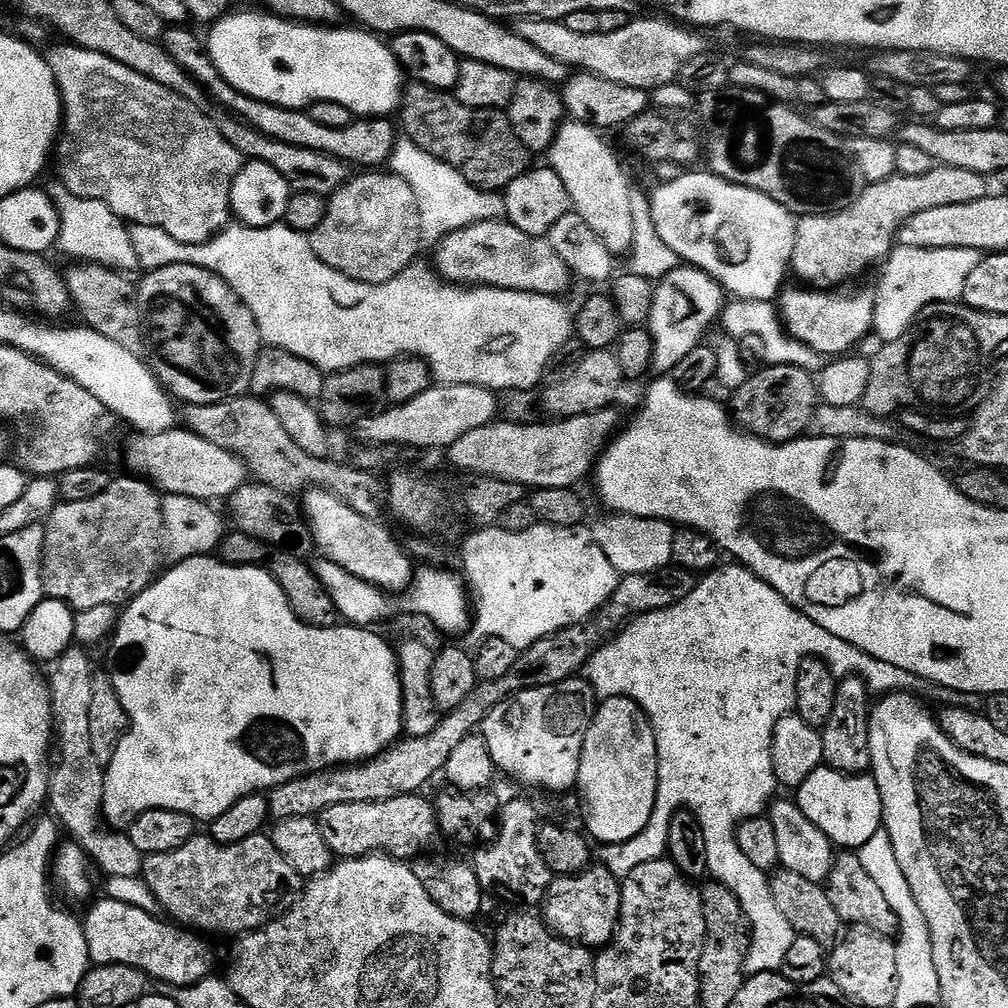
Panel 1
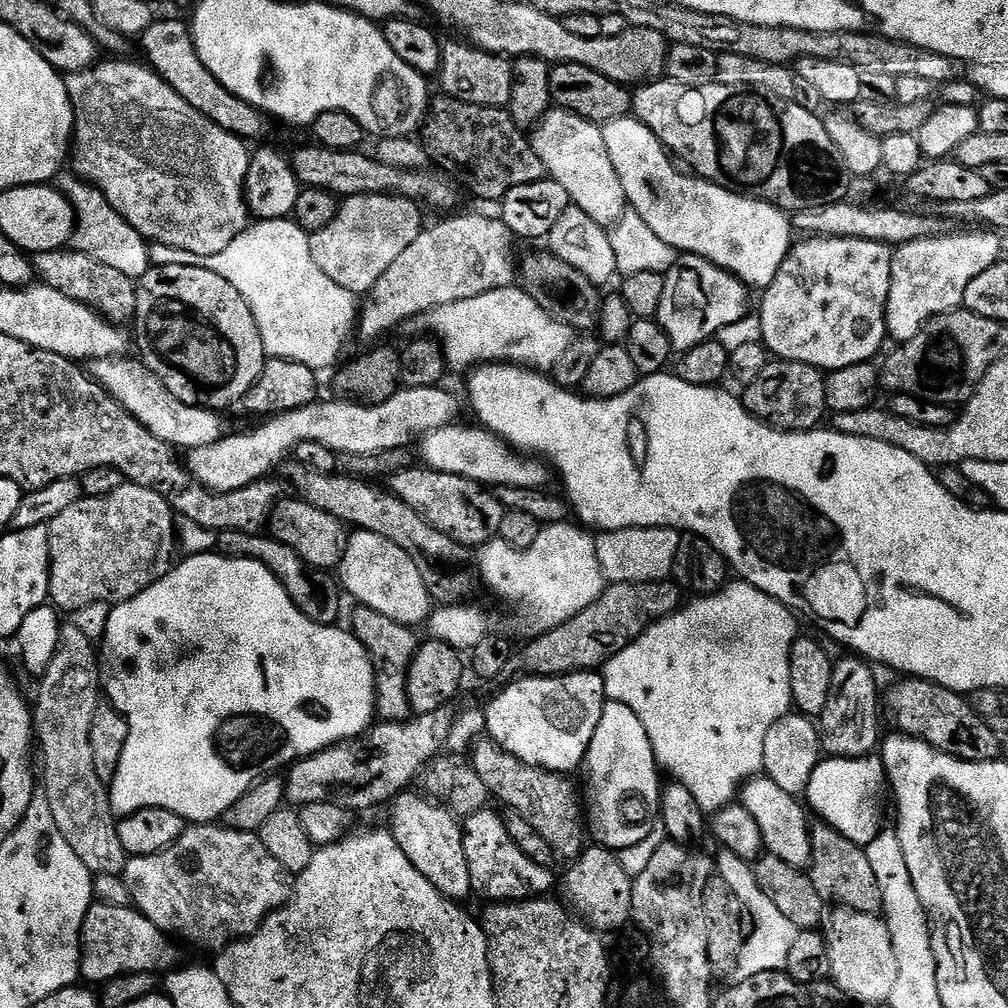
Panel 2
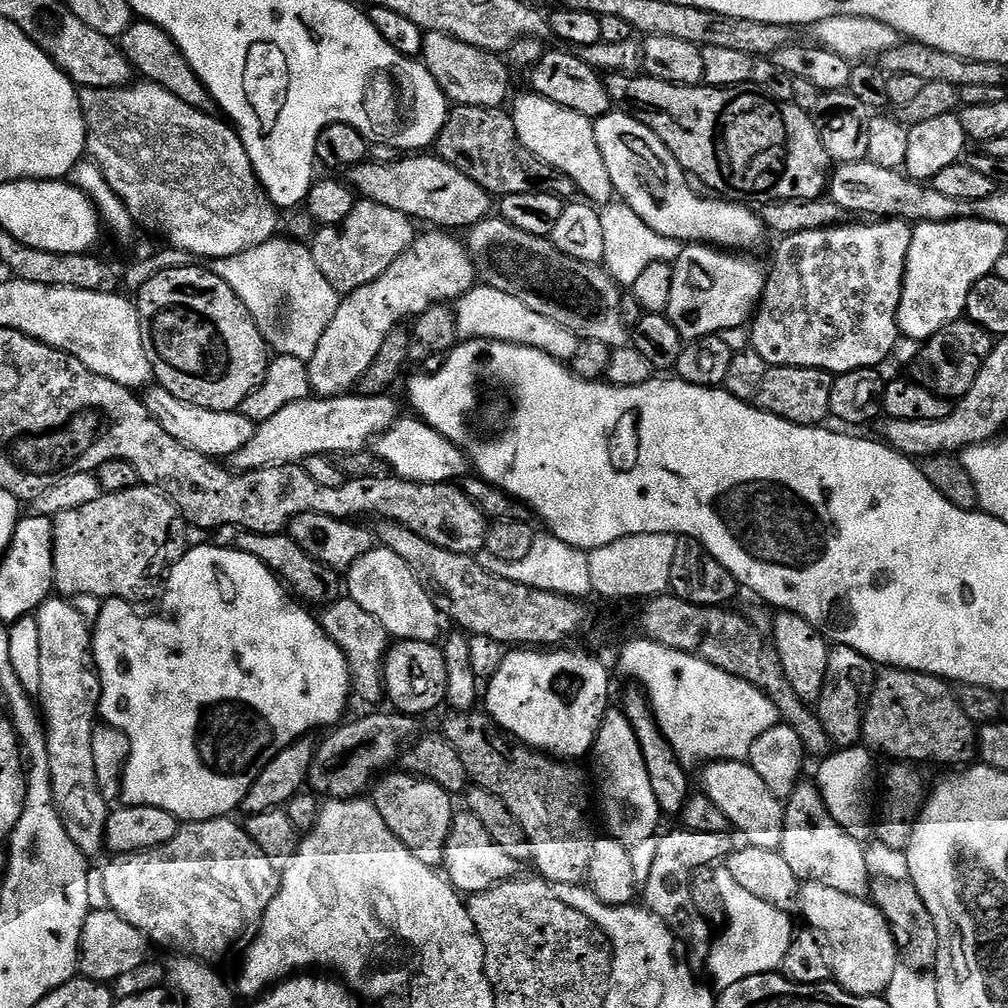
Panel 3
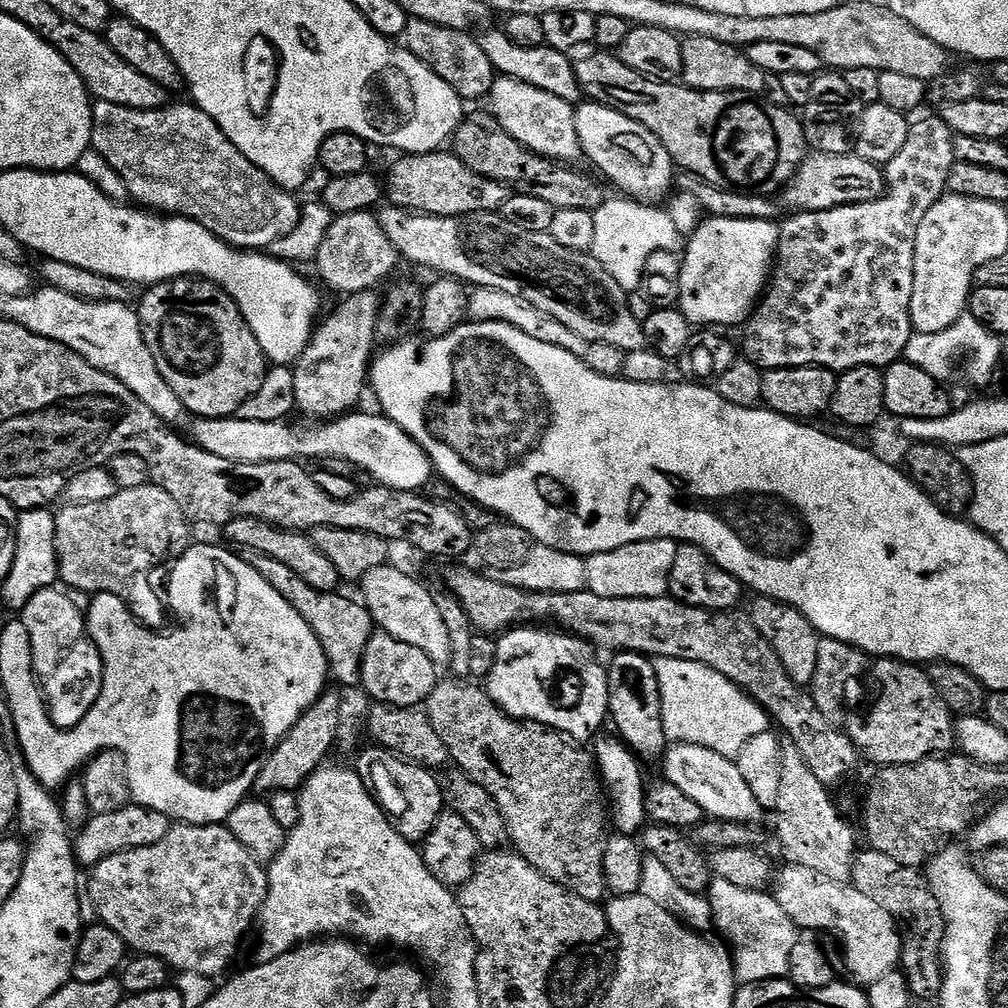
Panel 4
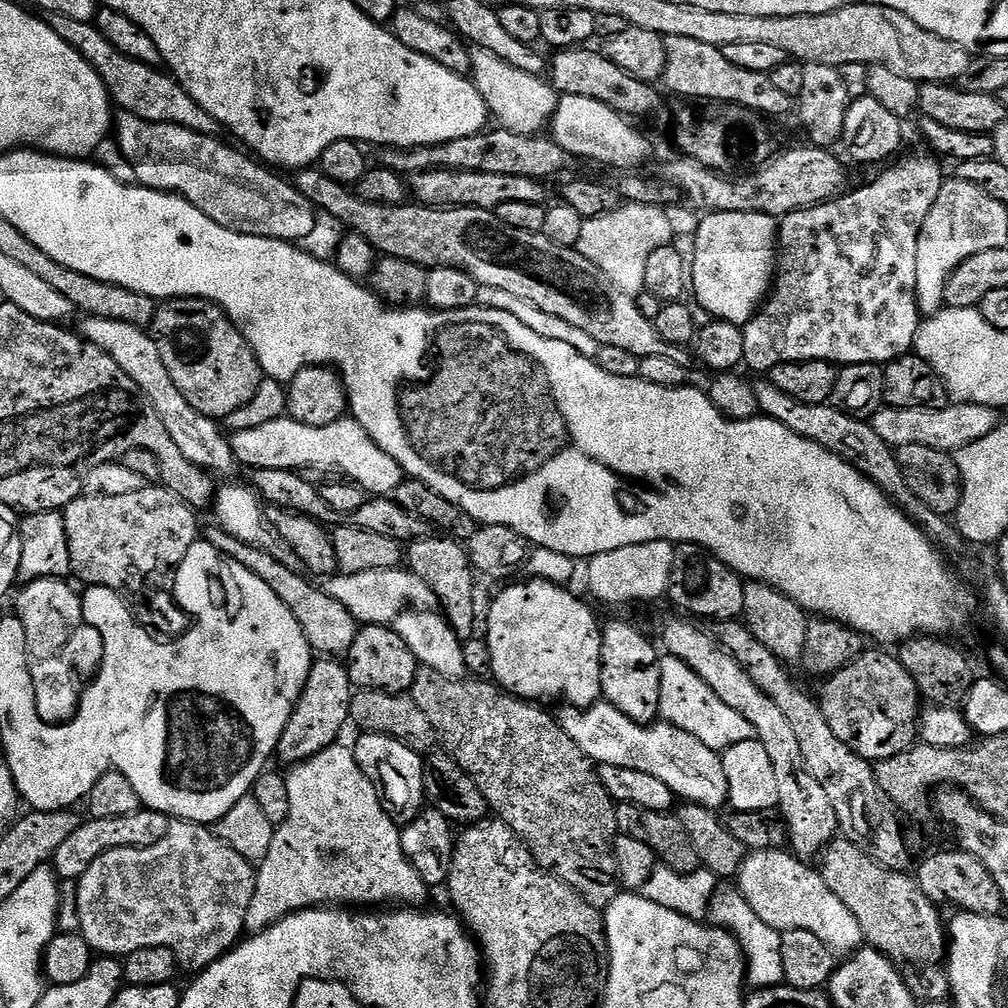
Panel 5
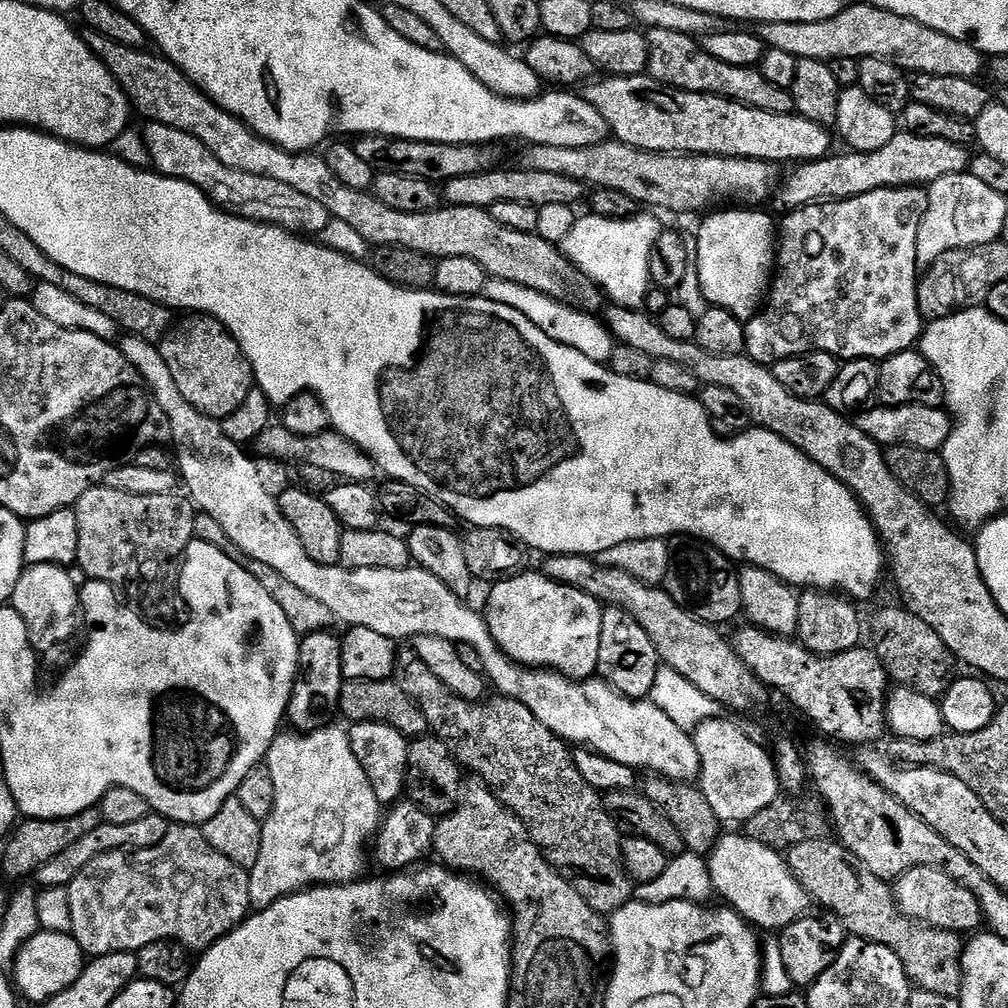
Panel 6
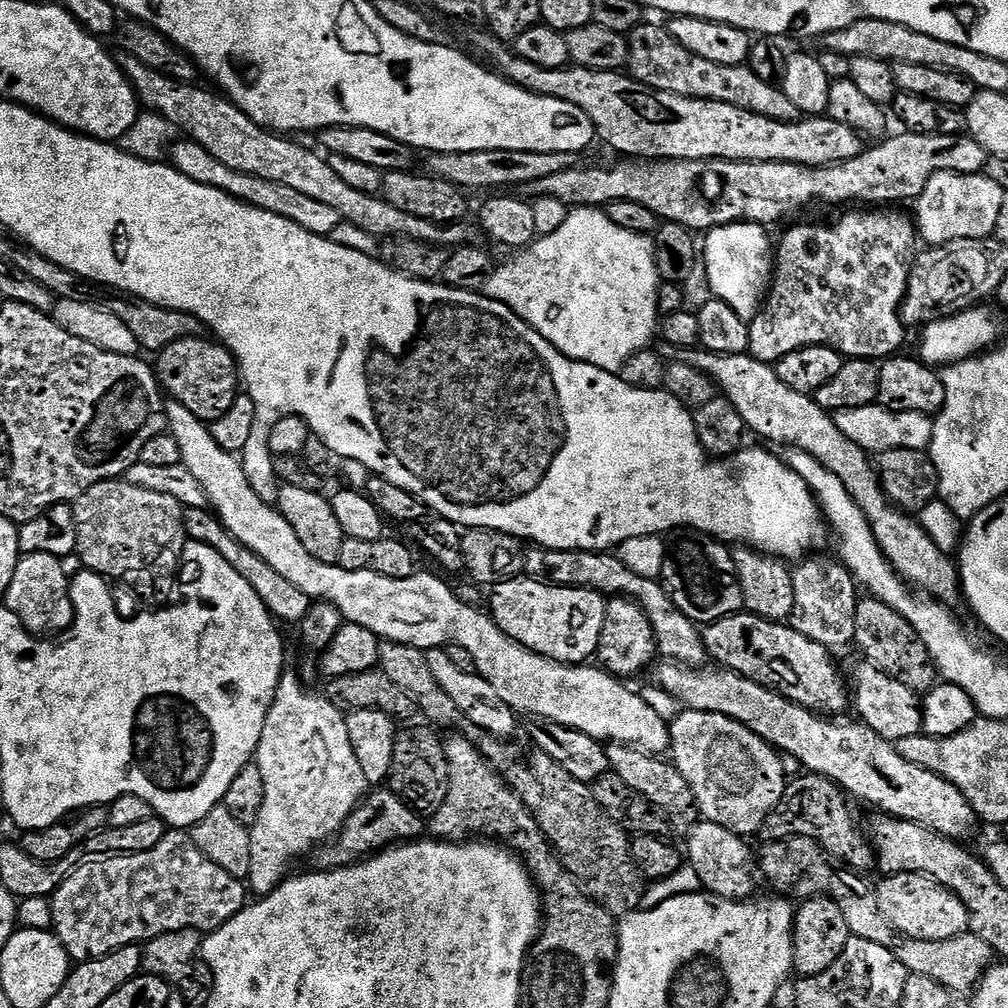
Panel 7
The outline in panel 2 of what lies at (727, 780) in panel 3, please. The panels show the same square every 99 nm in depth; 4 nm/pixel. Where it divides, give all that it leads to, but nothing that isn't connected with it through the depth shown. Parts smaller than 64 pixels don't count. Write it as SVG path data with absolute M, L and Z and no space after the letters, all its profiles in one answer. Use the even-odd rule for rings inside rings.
M761 774L744 785L742 803L744 808L754 816L754 822L758 822L758 826L762 828L764 846L771 855L782 858L782 862L801 870L807 869L811 865L810 834L812 829L810 819L808 820L809 813L797 797L786 794L786 790L780 789L774 781Z

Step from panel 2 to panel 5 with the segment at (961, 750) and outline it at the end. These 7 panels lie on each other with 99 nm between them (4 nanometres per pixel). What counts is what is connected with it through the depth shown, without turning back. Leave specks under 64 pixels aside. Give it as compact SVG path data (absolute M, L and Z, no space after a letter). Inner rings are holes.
M866 650L854 662L845 668L839 668L823 681L818 692L818 703L830 730L850 750L869 762L894 758L894 754L902 754L918 740L918 721L922 711L922 697L914 678L910 678L906 668L902 666L899 655L888 652L872 652Z

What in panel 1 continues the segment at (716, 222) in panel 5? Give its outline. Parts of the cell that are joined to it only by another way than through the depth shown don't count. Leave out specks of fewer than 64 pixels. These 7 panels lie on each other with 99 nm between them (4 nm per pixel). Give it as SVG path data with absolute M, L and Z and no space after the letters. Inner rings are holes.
M678 266L669 276L659 281L654 294L654 306L650 310L647 329L654 338L654 362L652 372L670 374L690 350L705 343L704 335L712 323L721 319L726 305L726 293L720 283L710 278L700 268Z

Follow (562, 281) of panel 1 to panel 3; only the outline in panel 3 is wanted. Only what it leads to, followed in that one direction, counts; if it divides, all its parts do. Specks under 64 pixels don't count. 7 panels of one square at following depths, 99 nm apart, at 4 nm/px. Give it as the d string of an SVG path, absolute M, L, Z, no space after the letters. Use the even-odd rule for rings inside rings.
M428 230L425 234L417 235L410 247L396 259L394 266L386 270L374 282L362 286L358 290L347 293L341 299L338 310L326 326L326 334L322 334L322 342L318 342L318 350L314 350L314 358L308 361L310 386L317 397L342 396L351 393L359 385L360 380L370 370L370 362L378 358L378 350L382 350L382 342L394 329L405 322L415 321L416 317L430 310L436 304L448 304L465 296L477 283L478 273L472 255L468 253L468 245L459 235L448 230Z

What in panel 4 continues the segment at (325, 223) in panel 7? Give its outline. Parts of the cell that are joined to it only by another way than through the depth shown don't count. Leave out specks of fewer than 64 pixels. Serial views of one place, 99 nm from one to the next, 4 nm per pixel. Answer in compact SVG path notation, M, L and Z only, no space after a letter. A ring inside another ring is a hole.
M96 100L92 106L92 148L98 154L102 154L114 166L114 170L118 170L118 174L122 174L122 180L126 182L126 186L129 188L130 197L137 205L157 214L184 216L187 220L198 222L202 226L206 226L206 230L210 230L219 240L225 240L233 248L267 250L272 242L286 237L298 226L302 207L301 201L296 201L292 197L295 195L289 189L279 188L265 172L258 170L258 166L254 166L254 162L247 160L238 150L238 146L234 146L234 142L230 142L230 138L226 138L226 134L222 134L222 130L214 122L214 118L207 116L201 108L196 107L195 103L187 103L175 104L175 102L172 102L158 110L136 110L126 106L118 106L114 102Z

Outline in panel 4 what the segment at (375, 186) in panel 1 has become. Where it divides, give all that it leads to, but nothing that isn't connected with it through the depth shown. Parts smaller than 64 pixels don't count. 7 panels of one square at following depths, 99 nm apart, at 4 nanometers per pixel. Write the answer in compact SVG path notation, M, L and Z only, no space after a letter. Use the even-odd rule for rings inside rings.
M375 211L355 212L349 216L335 217L325 227L314 268L330 291L340 292L339 295L345 297L379 289L379 284L395 270L396 260L398 253L390 238L386 238L379 215Z

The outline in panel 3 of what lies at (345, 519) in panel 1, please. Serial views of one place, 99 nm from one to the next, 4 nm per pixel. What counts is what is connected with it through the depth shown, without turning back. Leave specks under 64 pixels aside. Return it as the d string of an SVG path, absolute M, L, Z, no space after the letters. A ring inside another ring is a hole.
M373 546L369 552L362 554L362 558L358 558L358 562L354 562L352 569L346 573L346 592L351 600L362 606L362 610L374 614L374 618L386 626L389 637L418 642L441 639L442 617L430 594L421 586L420 579L406 561L389 548Z

